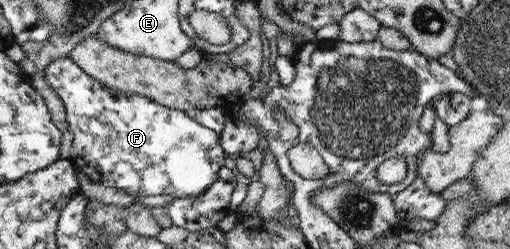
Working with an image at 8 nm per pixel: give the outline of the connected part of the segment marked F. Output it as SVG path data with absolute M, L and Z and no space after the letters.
M70 55L64 56L64 58L58 58L58 60L52 62L52 64L47 68L46 76L48 77L50 84L53 84L54 90L58 92L59 97L62 99L63 105L65 106L67 123L69 124L69 129L73 134L73 143L72 148L70 149L69 159L72 161L75 168L80 172L84 172L84 174L88 176L94 184L108 188L117 188L118 190L127 192L132 196L154 196L167 194L175 196L175 198L194 199L218 180L218 170L224 166L224 156L228 156L222 152L223 146L220 146L221 140L218 140L218 133L210 127L199 123L197 119L187 115L185 111L166 107L161 103L157 103L154 99L148 98L146 95L118 94L110 87L98 82L97 79L95 79L93 75L90 75L79 63L74 62L74 60L70 58Z

